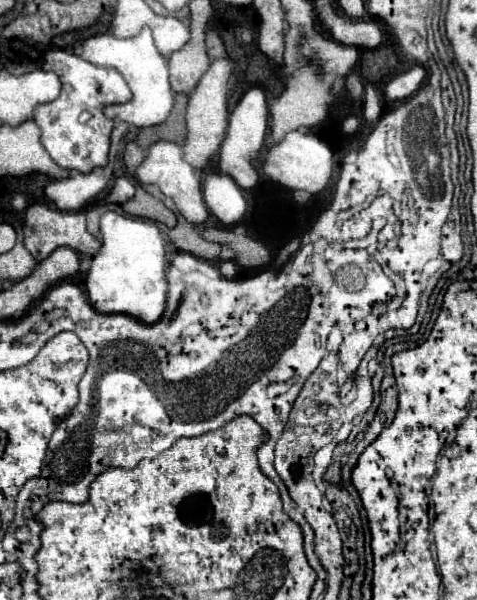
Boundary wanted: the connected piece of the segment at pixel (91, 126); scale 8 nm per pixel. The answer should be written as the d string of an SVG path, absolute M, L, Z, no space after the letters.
M50 49L44 57L44 69L58 73L62 81L62 91L58 99L54 99L52 103L36 105L34 109L34 121L42 129L44 149L64 169L88 173L94 167L106 165L114 123L102 113L102 109L112 103L130 101L130 87L116 69L96 67L64 49Z

